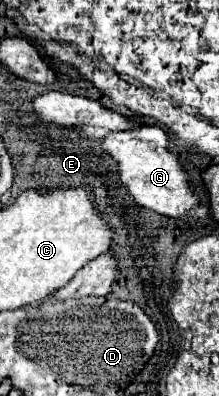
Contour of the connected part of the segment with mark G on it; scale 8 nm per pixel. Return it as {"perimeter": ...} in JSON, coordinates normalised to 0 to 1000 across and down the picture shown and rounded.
{"perimeter":[[[648,318],[612,328],[493,333],[457,354],[457,379],[484,384],[539,414],[539,444],[621,515],[685,525],[749,545],[840,545],[904,520],[904,500],[868,475],[868,455],[840,439],[813,399],[767,379],[767,338],[731,318]]]}

